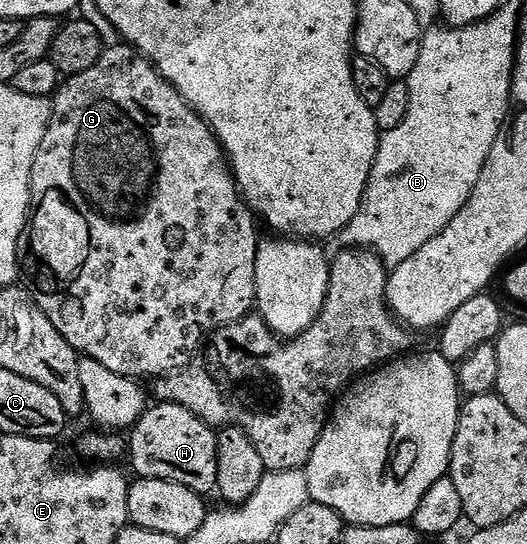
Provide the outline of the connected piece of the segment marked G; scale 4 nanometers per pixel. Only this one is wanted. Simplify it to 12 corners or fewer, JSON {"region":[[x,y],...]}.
{"region":[[134,46],[32,163],[34,301],[129,379],[256,305],[256,214]]}

